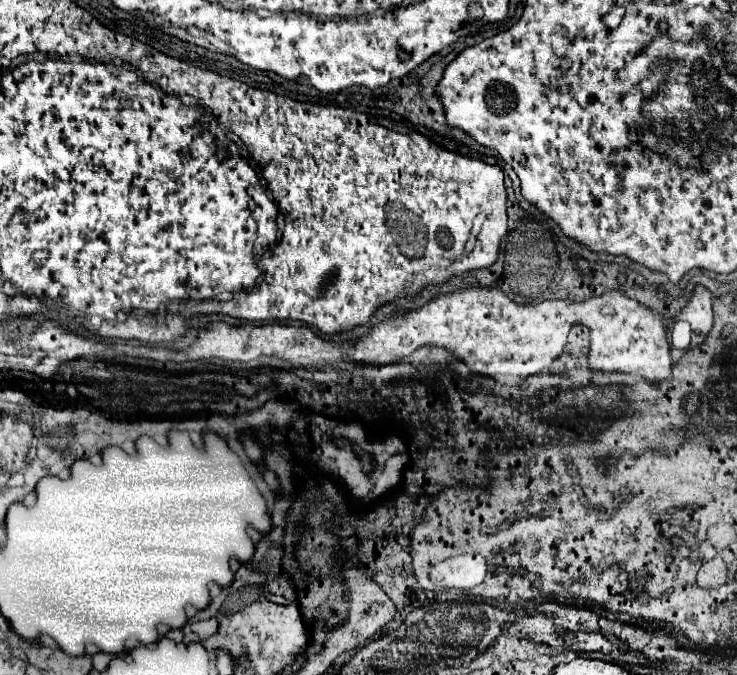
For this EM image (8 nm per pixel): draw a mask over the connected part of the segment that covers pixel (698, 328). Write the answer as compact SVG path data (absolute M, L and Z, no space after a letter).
M697 286L687 300L687 306L669 320L669 328L673 322L685 320L691 324L691 346L703 342L713 326L713 310L711 310L711 292L705 286Z

